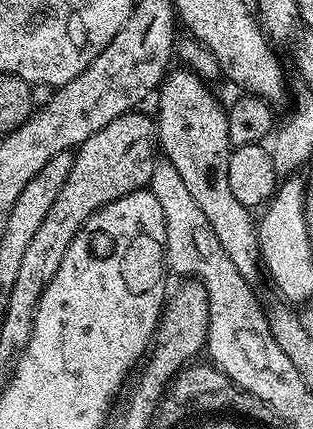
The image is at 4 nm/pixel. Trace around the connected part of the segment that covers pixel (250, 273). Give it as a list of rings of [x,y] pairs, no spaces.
[[[170,70],[156,92],[158,146],[166,162],[175,166],[179,177],[186,182],[191,197],[211,224],[215,237],[235,269],[250,283],[261,275],[256,220],[252,210],[240,204],[228,184],[229,152],[227,113],[223,107],[209,100],[206,84],[188,70]]]

